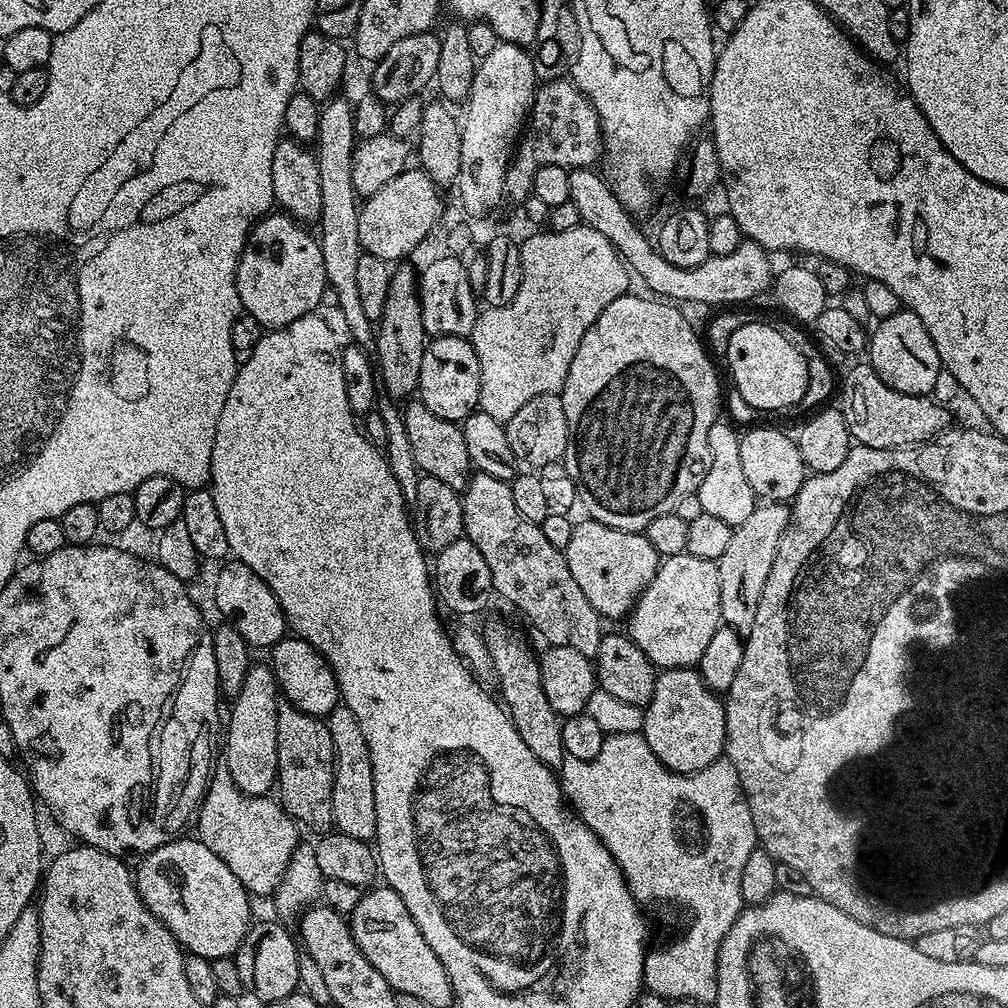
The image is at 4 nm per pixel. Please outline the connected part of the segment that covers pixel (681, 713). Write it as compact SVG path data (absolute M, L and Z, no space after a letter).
M695 667L665 668L656 677L654 698L644 708L642 734L672 772L697 772L725 755L725 701L706 686Z

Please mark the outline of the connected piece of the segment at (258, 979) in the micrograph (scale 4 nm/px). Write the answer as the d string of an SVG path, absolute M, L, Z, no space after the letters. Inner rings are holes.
M264 920L253 923L240 943L240 949L235 954L238 966L238 978L242 978L245 989L253 992L265 1005L271 1006L275 1000L281 1000L292 995L298 988L298 958L301 956L298 940L280 924L271 924Z

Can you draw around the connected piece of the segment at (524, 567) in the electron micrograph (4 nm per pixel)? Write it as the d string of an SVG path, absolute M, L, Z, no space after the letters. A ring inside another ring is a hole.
M476 472L469 479L468 487L463 489L462 514L464 536L474 542L482 558L486 558L495 595L509 600L532 623L533 630L545 640L545 645L578 650L578 654L594 658L606 635L602 617L594 606L590 606L578 582L574 582L563 551L546 539L539 524L518 514L511 483Z

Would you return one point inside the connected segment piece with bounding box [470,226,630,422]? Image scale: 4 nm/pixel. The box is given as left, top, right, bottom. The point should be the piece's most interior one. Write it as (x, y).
(524, 349)

